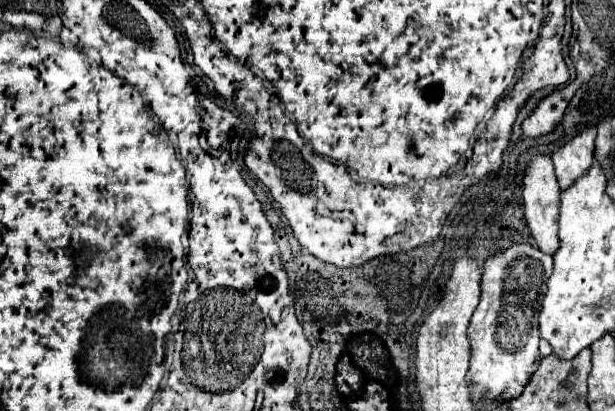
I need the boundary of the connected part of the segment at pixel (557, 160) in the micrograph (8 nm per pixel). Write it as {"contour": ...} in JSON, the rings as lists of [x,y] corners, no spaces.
{"contour":[[[590,124],[582,132],[578,132],[570,142],[556,148],[552,160],[560,188],[568,188],[578,176],[582,176],[590,168],[594,158],[594,140],[596,126]]]}

